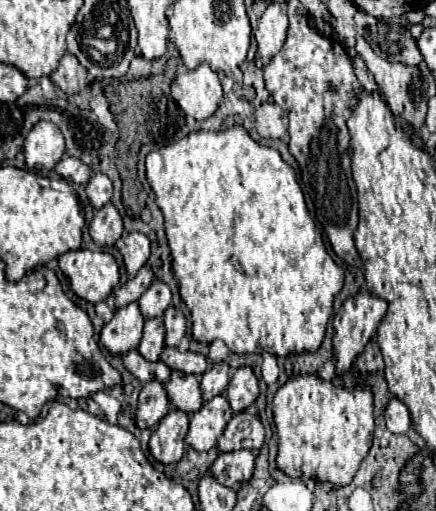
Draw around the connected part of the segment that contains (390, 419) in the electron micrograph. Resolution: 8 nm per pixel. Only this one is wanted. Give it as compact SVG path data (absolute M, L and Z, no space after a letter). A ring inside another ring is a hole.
M397 398L389 400L389 404L385 408L385 424L393 434L405 434L411 428L409 410L401 400L397 400Z

